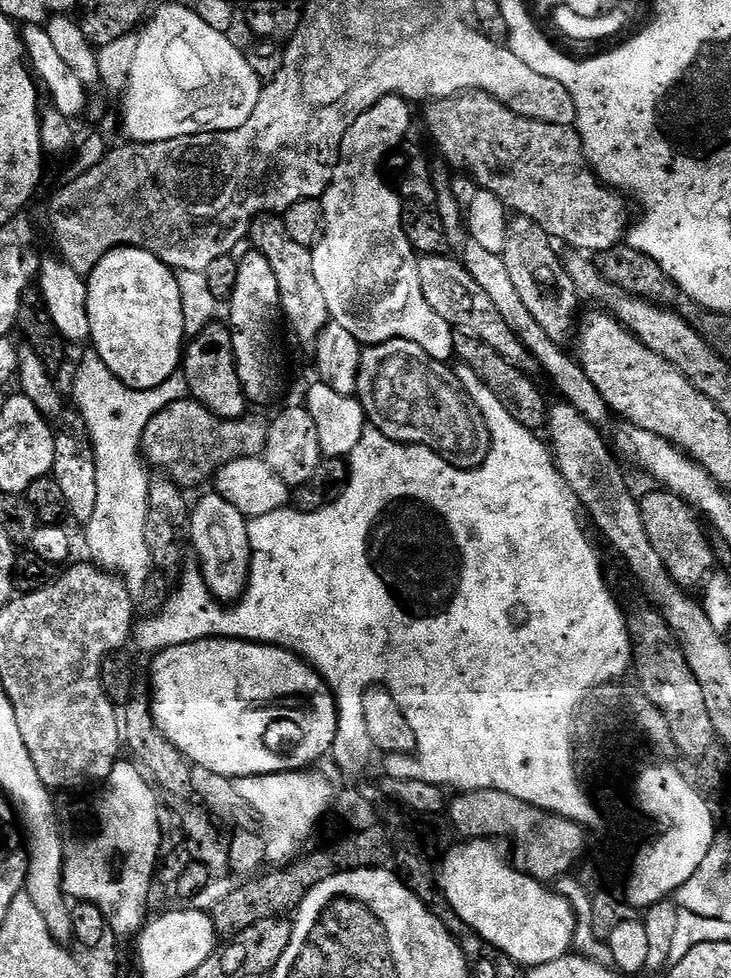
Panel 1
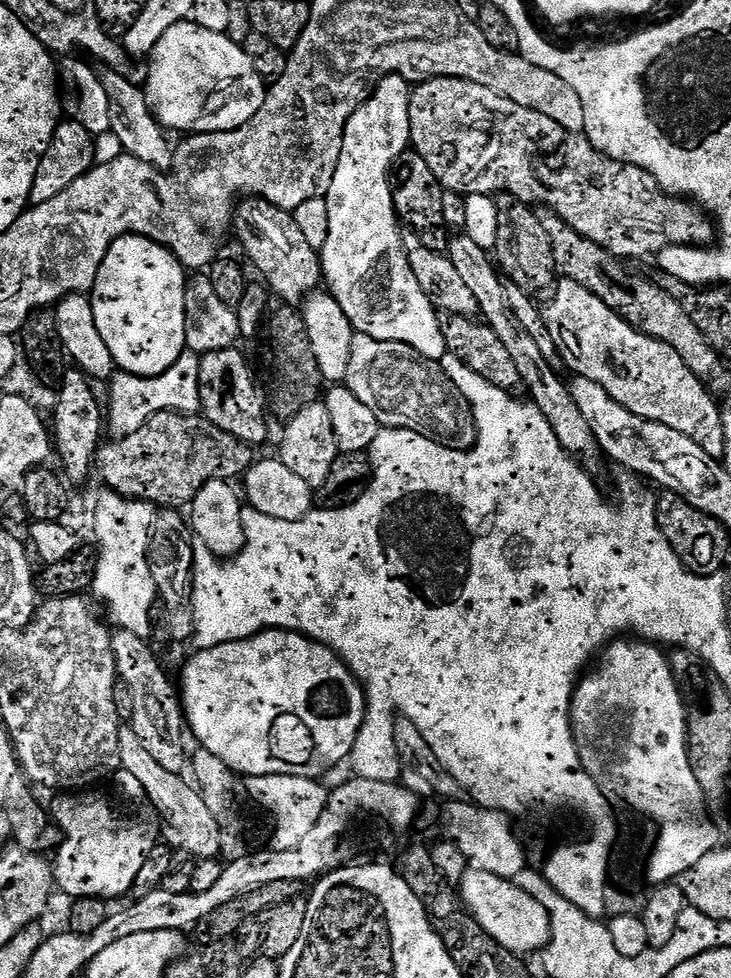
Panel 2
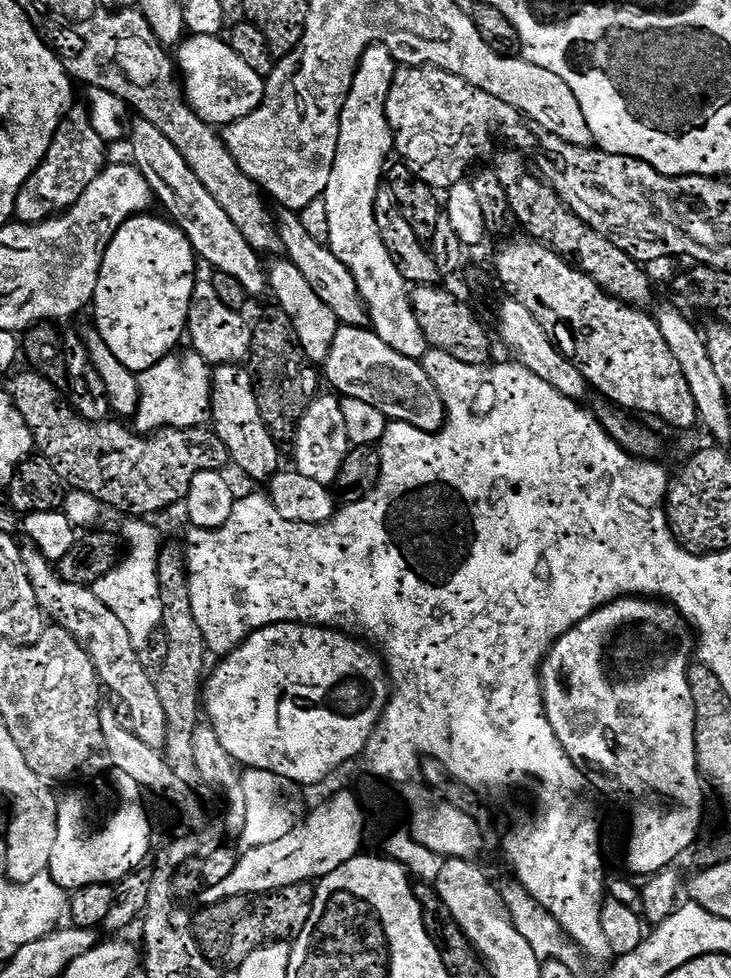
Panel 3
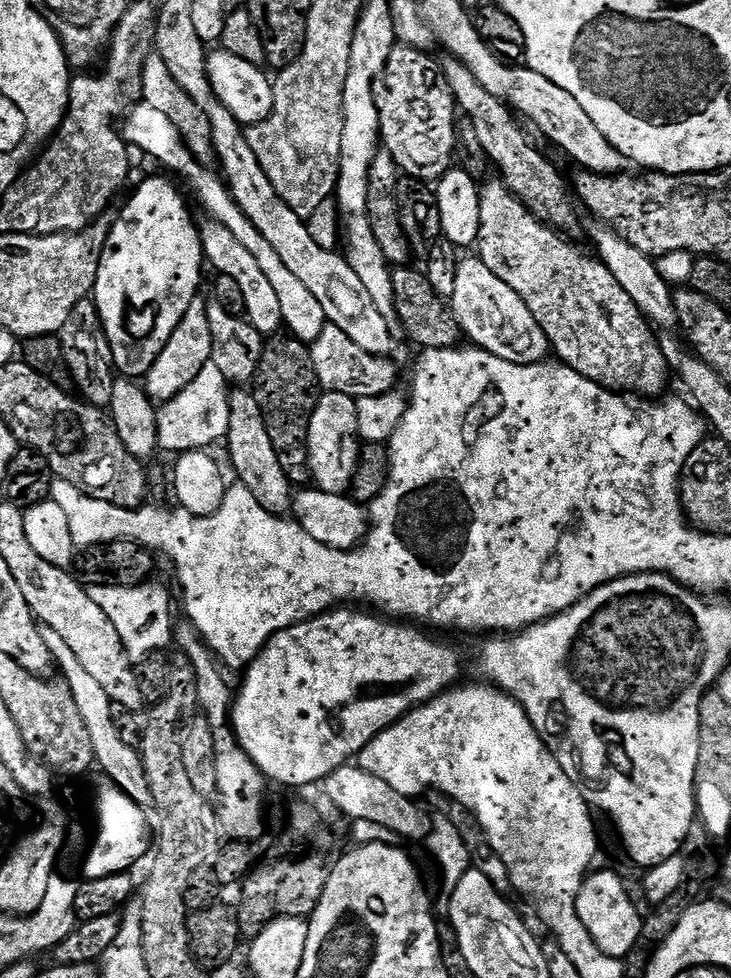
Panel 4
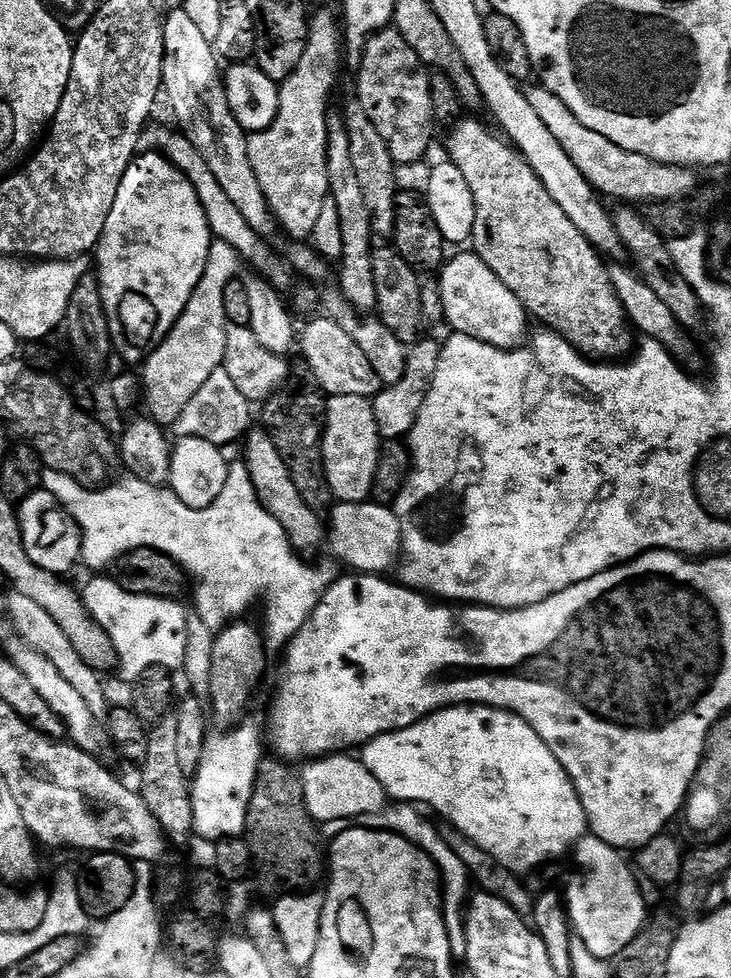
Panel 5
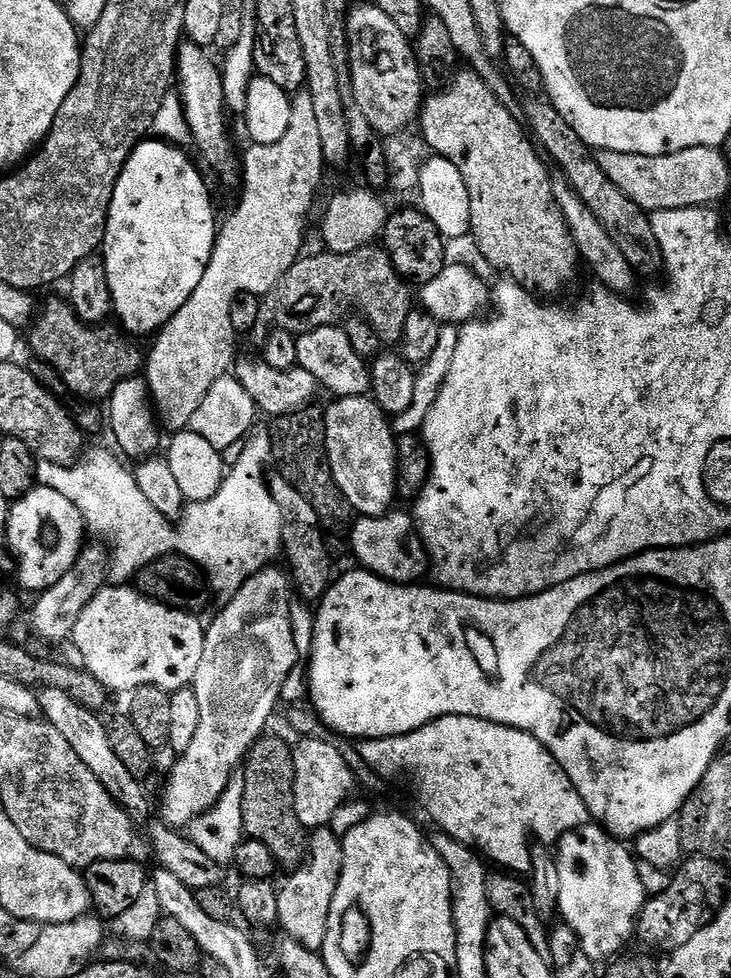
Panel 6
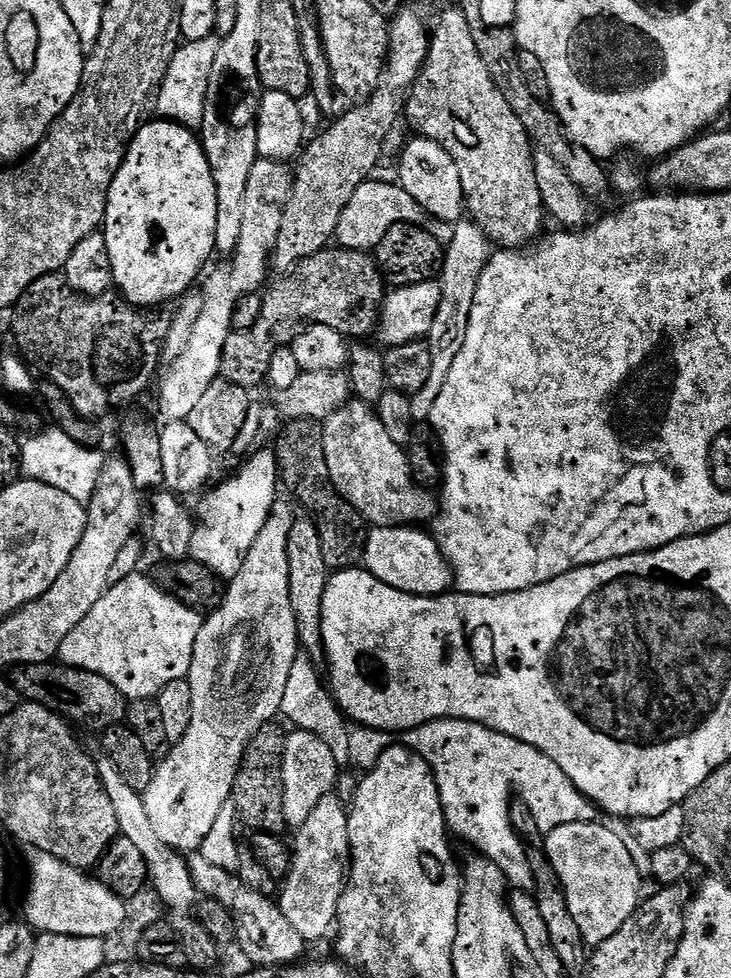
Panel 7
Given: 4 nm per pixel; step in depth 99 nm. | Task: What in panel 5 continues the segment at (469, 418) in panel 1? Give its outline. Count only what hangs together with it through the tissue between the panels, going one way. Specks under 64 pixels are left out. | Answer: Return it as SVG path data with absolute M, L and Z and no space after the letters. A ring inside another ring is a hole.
M321 318L316 320L308 329L302 332L302 348L304 344L304 360L312 371L311 379L328 396L341 396L342 394L358 394L374 398L381 390L382 385L378 374L374 374L374 366L370 366L366 354L358 350L354 338L342 330L333 320Z

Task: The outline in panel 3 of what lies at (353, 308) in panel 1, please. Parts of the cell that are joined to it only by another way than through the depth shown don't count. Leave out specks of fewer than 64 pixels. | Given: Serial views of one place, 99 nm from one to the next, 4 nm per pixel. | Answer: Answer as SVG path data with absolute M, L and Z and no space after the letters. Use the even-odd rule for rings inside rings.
M383 44L372 45L360 59L360 67L356 69L356 78L340 115L336 161L322 198L326 202L326 218L330 218L327 247L331 248L333 254L348 267L350 274L354 274L354 282L364 300L365 308L368 309L371 331L376 332L378 338L386 342L386 346L398 350L398 354L406 354L406 358L423 361L429 346L426 334L422 334L422 326L418 326L418 318L412 309L410 285L402 278L402 274L398 274L398 266L394 266L394 258L390 258L390 250L386 250L386 242L382 242L382 234L378 234L376 221L376 199L382 187L380 179L386 176L384 163L387 162L388 155L391 157L394 152L394 133L384 104L388 101L397 71L398 61Z

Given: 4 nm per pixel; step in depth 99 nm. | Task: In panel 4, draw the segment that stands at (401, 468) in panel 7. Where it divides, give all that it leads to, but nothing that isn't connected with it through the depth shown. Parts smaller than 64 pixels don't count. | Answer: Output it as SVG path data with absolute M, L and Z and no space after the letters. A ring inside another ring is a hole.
M325 391L310 418L308 431L308 470L311 483L326 494L345 495L351 489L356 470L360 467L361 447L356 400L346 394Z

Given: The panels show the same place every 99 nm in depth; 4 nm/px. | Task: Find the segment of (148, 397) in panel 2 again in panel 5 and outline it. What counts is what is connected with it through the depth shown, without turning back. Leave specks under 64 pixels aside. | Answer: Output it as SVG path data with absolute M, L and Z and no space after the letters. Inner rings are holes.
M222 367L214 370L214 374L206 378L206 386L202 386L202 390L198 390L194 398L190 398L190 406L182 410L174 425L174 431L177 432L177 437L202 438L219 446L223 460L228 467L232 467L243 461L243 443L239 440L249 431L252 408L253 405L239 392L238 386L234 386L230 374L226 374Z

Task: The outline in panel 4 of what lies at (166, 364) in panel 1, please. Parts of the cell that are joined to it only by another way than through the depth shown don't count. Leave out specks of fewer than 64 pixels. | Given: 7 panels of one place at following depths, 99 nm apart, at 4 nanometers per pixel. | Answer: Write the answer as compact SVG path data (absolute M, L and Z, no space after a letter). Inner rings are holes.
M152 176L136 188L136 193L124 204L120 220L108 231L108 241L98 266L94 299L96 312L110 342L115 371L124 378L144 378L154 366L158 354L170 342L170 334L191 312L192 299L200 288L200 267L205 267L199 227L192 225L188 204L168 180Z

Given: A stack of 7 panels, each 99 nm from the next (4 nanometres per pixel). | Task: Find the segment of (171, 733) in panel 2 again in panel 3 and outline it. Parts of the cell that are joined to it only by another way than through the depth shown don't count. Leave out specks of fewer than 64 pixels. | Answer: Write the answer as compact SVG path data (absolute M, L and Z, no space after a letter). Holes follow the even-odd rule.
M31 546L21 547L20 557L24 559L26 574L30 578L30 586L34 586L34 594L38 598L38 606L44 612L45 617L49 621L63 626L79 644L87 647L90 658L96 667L96 673L100 676L101 685L107 691L109 688L118 699L124 700L125 706L128 707L128 712L132 715L132 721L130 721L132 733L142 742L146 742L146 746L157 750L163 749L168 737L166 710L162 708L162 698L158 698L158 690L156 689L153 673L150 674L144 669L144 664L140 661L141 653L132 644L130 633L126 630L126 626L122 626L122 621L118 619L118 614L114 614L114 610L110 610L106 606L106 602L102 602L102 598L98 598L91 587L83 584L71 584L63 580L54 567L53 561L44 557L36 548Z

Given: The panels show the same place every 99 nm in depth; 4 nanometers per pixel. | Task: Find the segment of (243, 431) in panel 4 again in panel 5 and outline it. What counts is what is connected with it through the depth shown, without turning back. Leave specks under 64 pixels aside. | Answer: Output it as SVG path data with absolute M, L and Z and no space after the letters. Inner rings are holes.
M249 431L243 441L243 463L248 466L250 482L262 502L262 506L282 526L292 547L301 554L308 554L326 540L326 524L320 521L321 513L317 509L306 506L306 498L294 486L294 478L290 478L290 470L286 470L286 462L282 462L282 454L278 454L278 446L269 438L267 431Z

